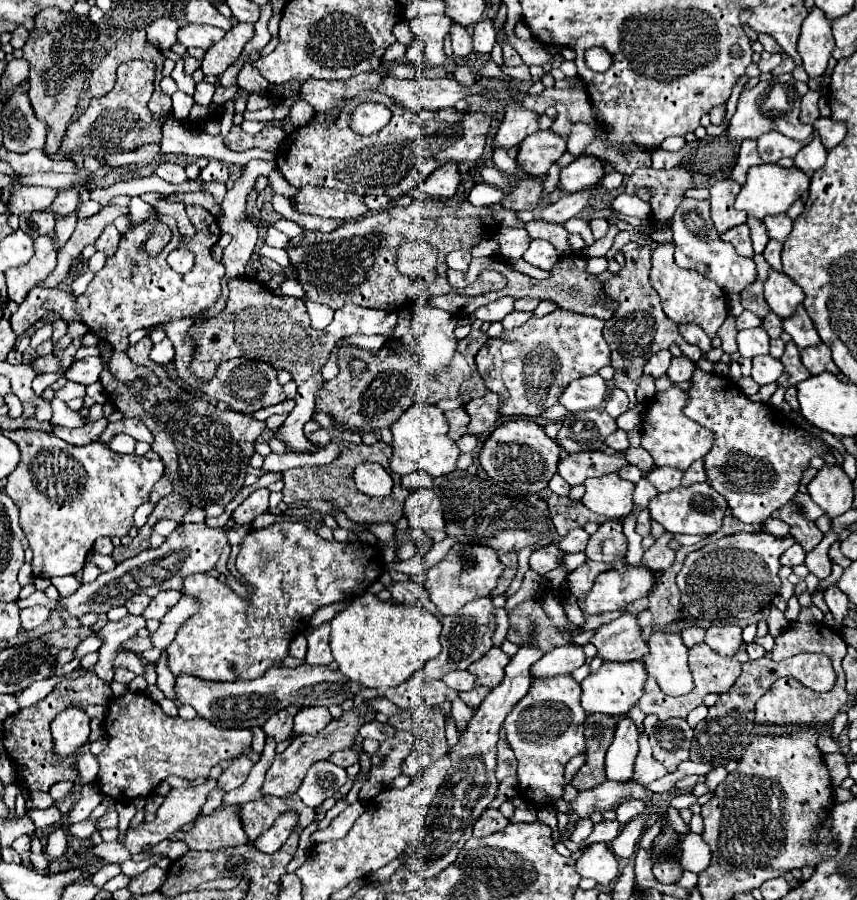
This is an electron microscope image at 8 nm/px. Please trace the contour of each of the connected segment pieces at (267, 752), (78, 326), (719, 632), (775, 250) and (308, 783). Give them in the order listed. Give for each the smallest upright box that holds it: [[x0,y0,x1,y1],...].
[[224,737,276,805],[56,323,88,349],[706,625,742,657],[764,239,782,271],[296,761,348,807]]

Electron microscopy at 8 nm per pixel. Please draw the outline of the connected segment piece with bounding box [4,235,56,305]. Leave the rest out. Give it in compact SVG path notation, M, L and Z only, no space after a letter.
M48 235L38 237L34 241L34 249L36 249L34 257L24 267L16 267L4 273L8 283L8 297L18 305L24 303L24 297L28 295L28 291L40 285L56 267L56 251Z

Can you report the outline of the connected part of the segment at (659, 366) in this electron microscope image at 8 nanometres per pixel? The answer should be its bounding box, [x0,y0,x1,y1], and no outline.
[644,351,672,379]

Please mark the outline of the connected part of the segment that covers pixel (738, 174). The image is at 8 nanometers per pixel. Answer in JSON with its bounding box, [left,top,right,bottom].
[732,139,764,185]

